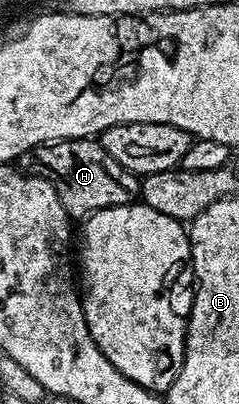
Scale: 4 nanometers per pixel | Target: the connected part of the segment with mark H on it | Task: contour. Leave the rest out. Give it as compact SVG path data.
M92 137L87 139L60 139L57 143L43 143L41 147L30 149L26 154L20 156L18 167L19 170L25 173L39 175L47 183L54 185L54 189L58 193L58 197L62 201L66 213L73 220L77 219L77 221L87 219L95 211L110 209L118 205L126 205L133 202L140 194L141 176L120 165L103 148L103 145Z

